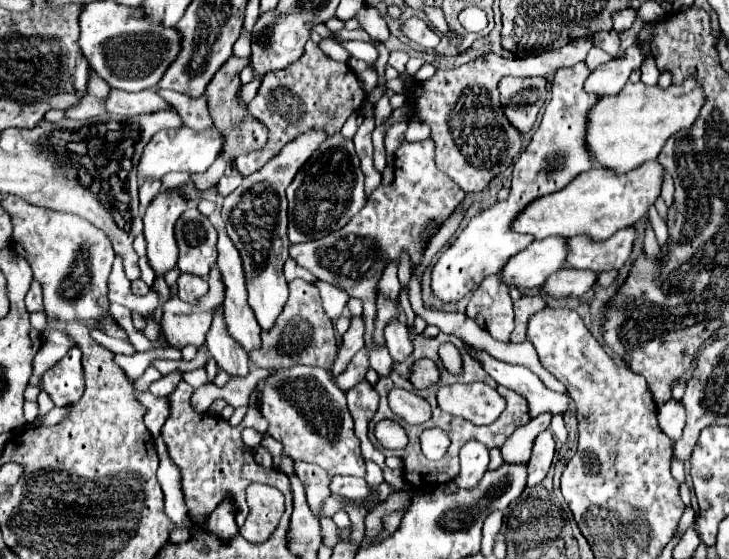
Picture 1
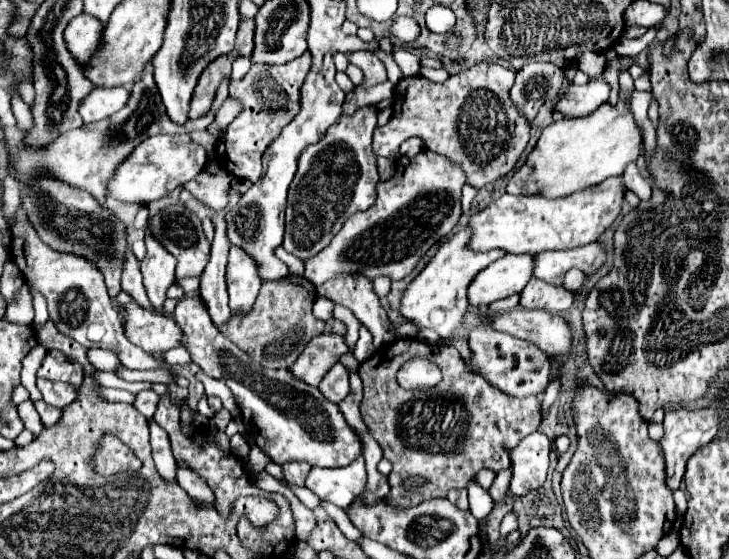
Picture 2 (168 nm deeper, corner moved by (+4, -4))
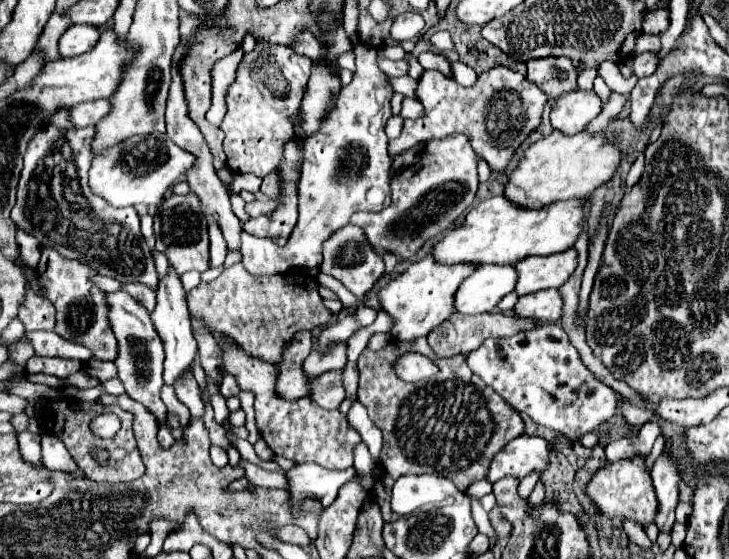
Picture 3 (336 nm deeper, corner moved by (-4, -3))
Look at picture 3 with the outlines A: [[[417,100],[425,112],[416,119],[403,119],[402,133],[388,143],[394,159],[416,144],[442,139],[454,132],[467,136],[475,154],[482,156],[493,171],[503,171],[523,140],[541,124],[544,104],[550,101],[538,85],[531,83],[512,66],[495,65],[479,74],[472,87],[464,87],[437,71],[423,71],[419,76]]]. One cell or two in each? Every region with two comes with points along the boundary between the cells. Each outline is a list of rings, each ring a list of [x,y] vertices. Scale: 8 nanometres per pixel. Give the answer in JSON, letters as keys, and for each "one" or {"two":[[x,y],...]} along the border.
{"A":"one"}

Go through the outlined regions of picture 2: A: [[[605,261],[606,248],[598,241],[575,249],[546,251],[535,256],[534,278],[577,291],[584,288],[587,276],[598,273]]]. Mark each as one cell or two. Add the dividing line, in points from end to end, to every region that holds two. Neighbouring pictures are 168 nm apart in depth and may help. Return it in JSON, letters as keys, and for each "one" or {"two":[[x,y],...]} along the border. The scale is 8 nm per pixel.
{"A":{"two":[[586,276],[581,270],[573,267],[564,275],[563,284]]}}

